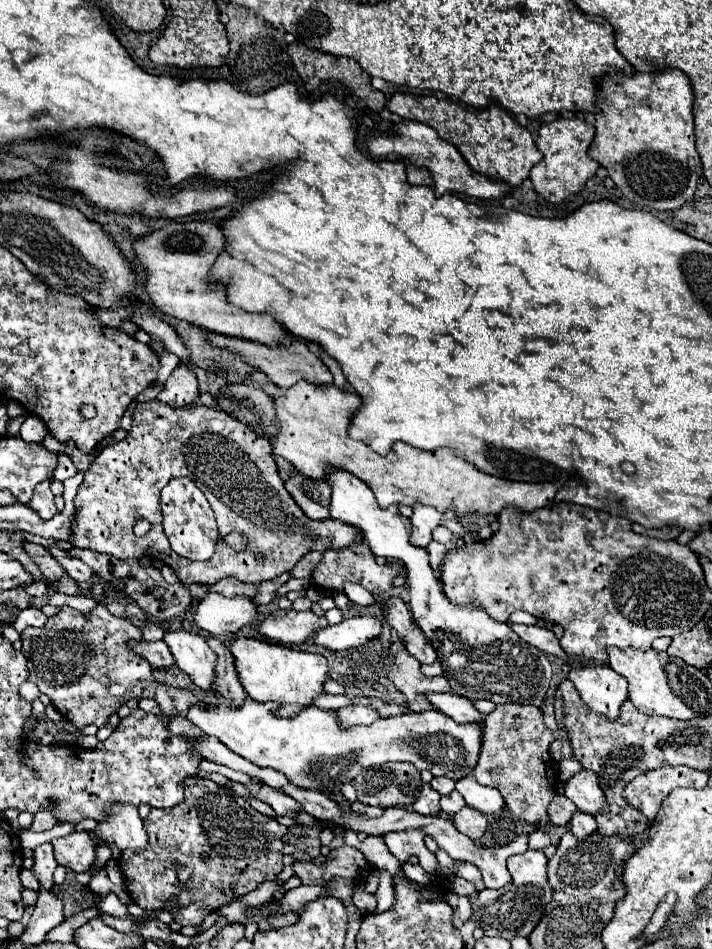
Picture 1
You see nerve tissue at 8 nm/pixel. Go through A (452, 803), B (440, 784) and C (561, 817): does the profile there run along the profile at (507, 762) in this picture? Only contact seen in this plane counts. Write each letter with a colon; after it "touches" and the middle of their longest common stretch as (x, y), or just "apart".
A: apart
B: apart
C: touches (548, 810)

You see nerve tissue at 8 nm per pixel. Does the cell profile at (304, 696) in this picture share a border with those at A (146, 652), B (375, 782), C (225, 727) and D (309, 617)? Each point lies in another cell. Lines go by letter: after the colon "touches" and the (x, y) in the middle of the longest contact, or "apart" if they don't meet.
A: apart
B: apart
C: touches (277, 707)
D: touches (274, 643)

